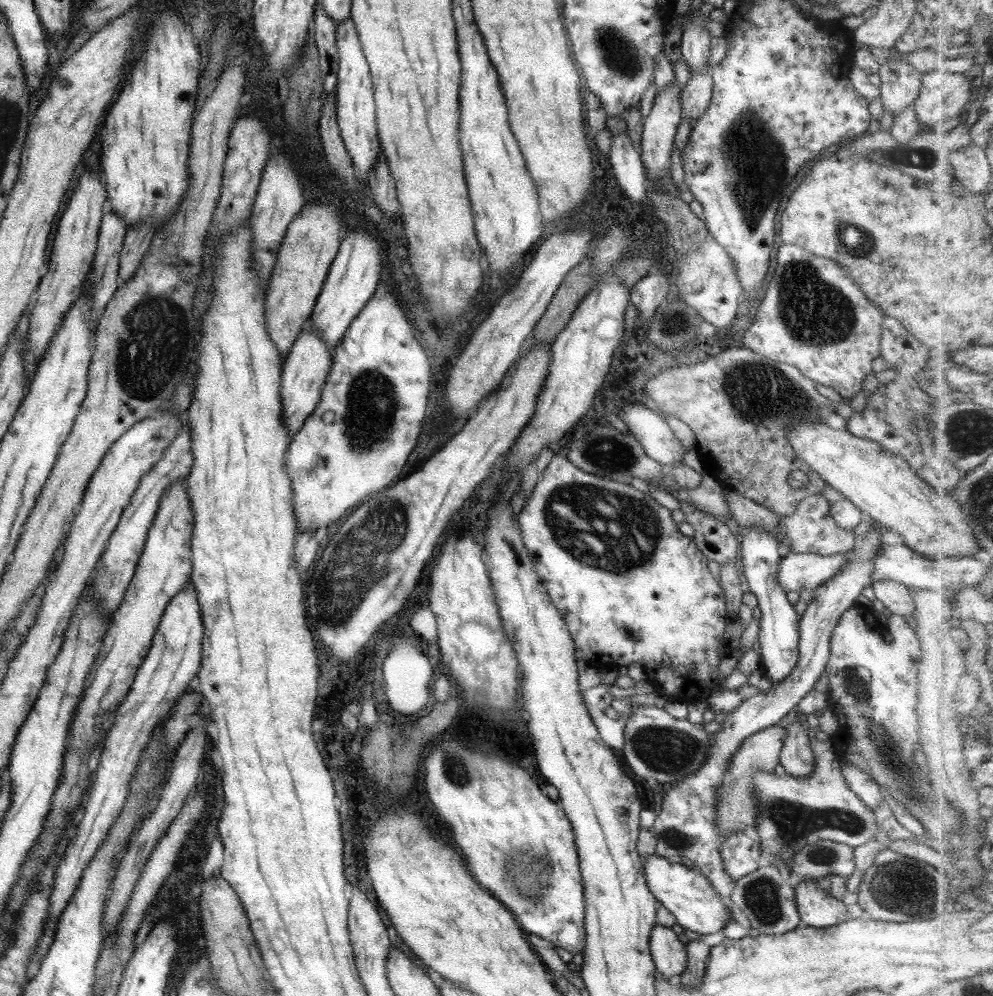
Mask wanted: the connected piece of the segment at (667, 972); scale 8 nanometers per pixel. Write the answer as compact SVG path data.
M655 924L651 928L649 954L663 980L676 980L685 970L685 945L669 927Z

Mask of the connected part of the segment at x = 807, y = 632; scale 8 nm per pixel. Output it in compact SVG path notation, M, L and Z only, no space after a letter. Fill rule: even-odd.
M873 523L871 529L863 536L863 538L856 539L857 543L846 554L846 560L848 562L842 567L842 570L832 578L829 578L825 583L822 583L817 589L813 590L815 593L814 599L807 604L800 614L800 620L798 623L798 650L799 658L797 664L791 672L778 683L769 684L766 690L760 691L756 696L747 698L733 709L728 714L719 727L719 730L711 736L711 746L707 748L707 756L703 758L703 764L695 770L695 774L683 778L681 782L676 782L673 786L665 792L663 800L661 800L660 812L656 815L653 824L649 830L651 834L655 836L655 848L654 854L660 858L673 860L687 858L693 862L693 869L701 873L715 890L715 893L719 895L724 901L728 901L733 891L733 885L735 882L731 882L731 878L725 874L723 870L723 860L719 855L720 844L722 842L722 836L717 828L717 822L715 822L715 805L717 805L717 787L721 785L723 775L727 773L729 769L729 759L731 755L737 751L738 746L743 743L745 738L751 734L763 728L771 727L773 725L780 725L787 721L791 716L792 711L797 709L797 705L808 694L809 690L813 689L813 684L817 682L821 673L824 672L825 664L829 658L828 645L832 634L832 629L839 621L839 614L843 613L847 608L852 605L856 605L856 598L861 595L861 590L865 586L871 586L870 575L872 572L872 561L876 556L879 547L881 547L881 532L879 524Z

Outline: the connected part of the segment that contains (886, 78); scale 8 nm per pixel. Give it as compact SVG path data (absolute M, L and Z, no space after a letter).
M898 54L881 63L878 74L883 111L886 110L895 117L917 98L922 74Z

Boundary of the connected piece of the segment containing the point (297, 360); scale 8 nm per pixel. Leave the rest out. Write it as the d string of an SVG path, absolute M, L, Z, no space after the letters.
M308 319L301 325L301 330L297 338L291 342L291 348L287 350L284 364L281 366L281 418L287 430L294 434L303 424L303 421L310 416L319 402L321 389L323 388L327 373L331 367L332 351L327 348L323 338L315 334L315 328L311 326L311 320Z

